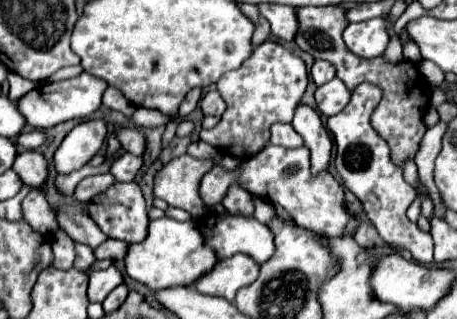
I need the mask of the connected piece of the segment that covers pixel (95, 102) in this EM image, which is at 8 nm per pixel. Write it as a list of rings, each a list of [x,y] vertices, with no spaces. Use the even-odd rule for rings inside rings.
[[[83,71],[81,75],[77,75],[73,79],[47,83],[47,85],[41,85],[41,87],[29,91],[27,95],[23,95],[17,101],[17,109],[23,113],[27,125],[45,131],[45,129],[51,129],[51,127],[55,127],[63,121],[81,119],[81,117],[87,117],[87,115],[95,113],[101,107],[101,97],[103,97],[105,89],[107,89],[105,81],[95,79],[93,75]]]

